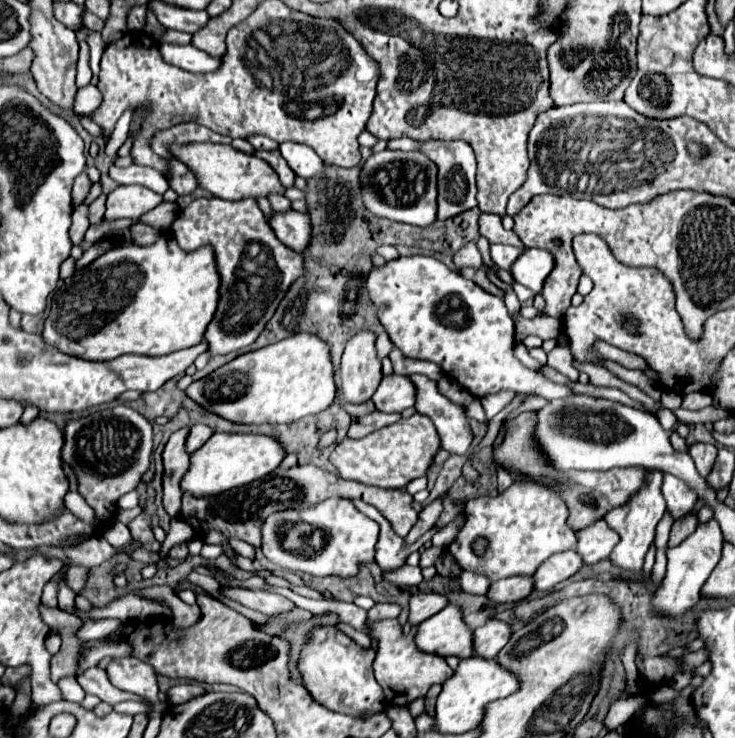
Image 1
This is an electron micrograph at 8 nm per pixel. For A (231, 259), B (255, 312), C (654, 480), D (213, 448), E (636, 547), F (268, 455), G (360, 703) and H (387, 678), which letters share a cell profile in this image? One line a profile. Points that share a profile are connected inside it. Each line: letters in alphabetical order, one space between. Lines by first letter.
A B
C E
D F
G
H

